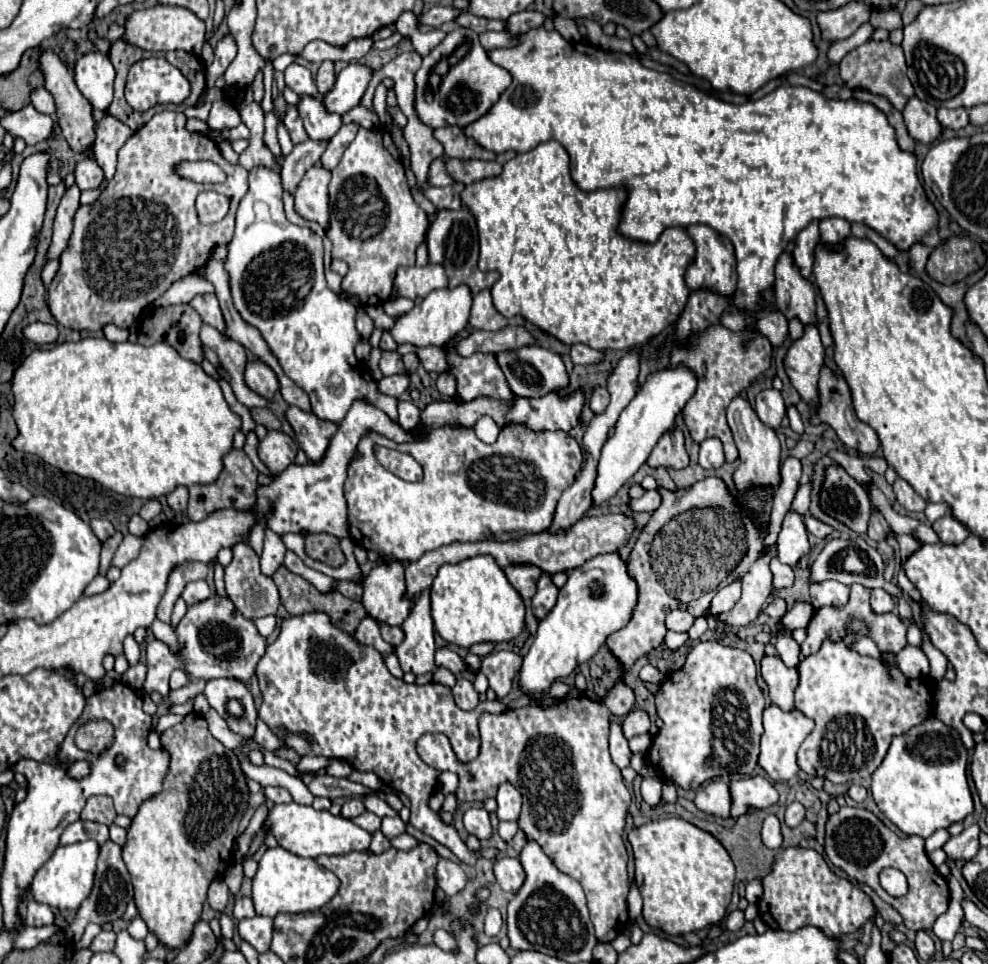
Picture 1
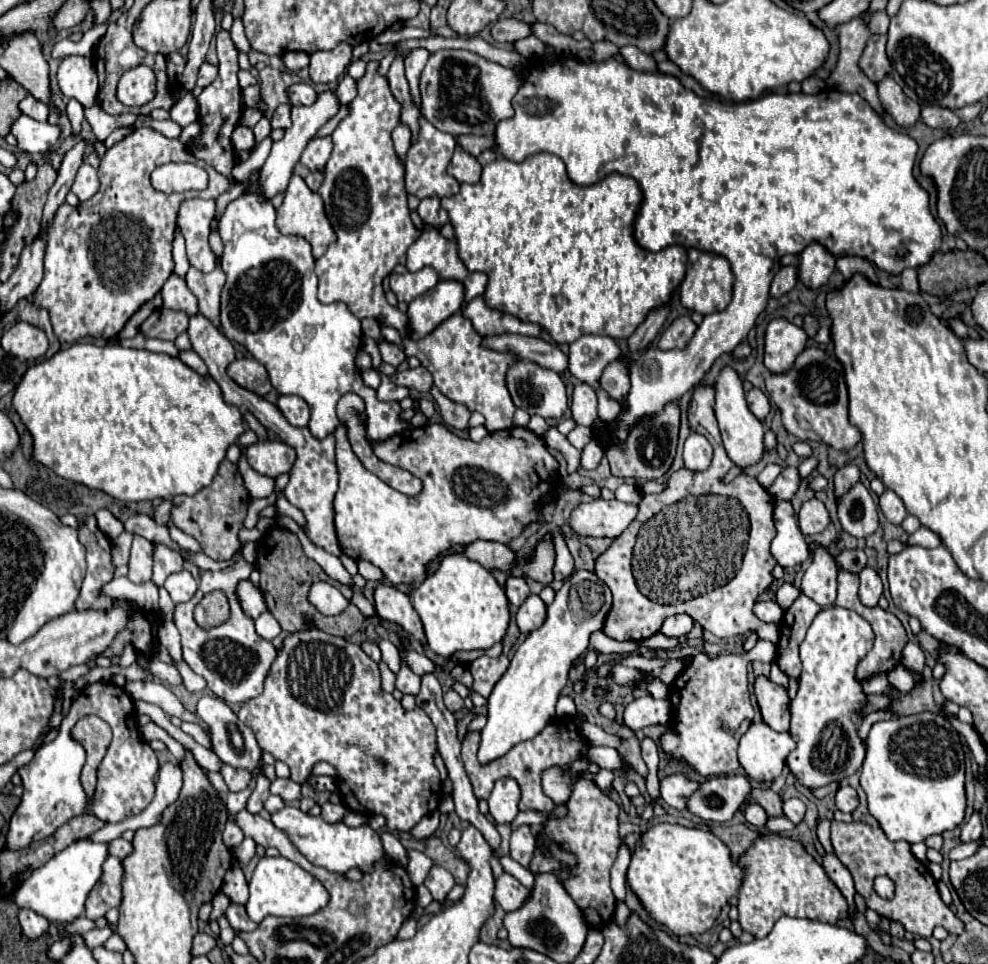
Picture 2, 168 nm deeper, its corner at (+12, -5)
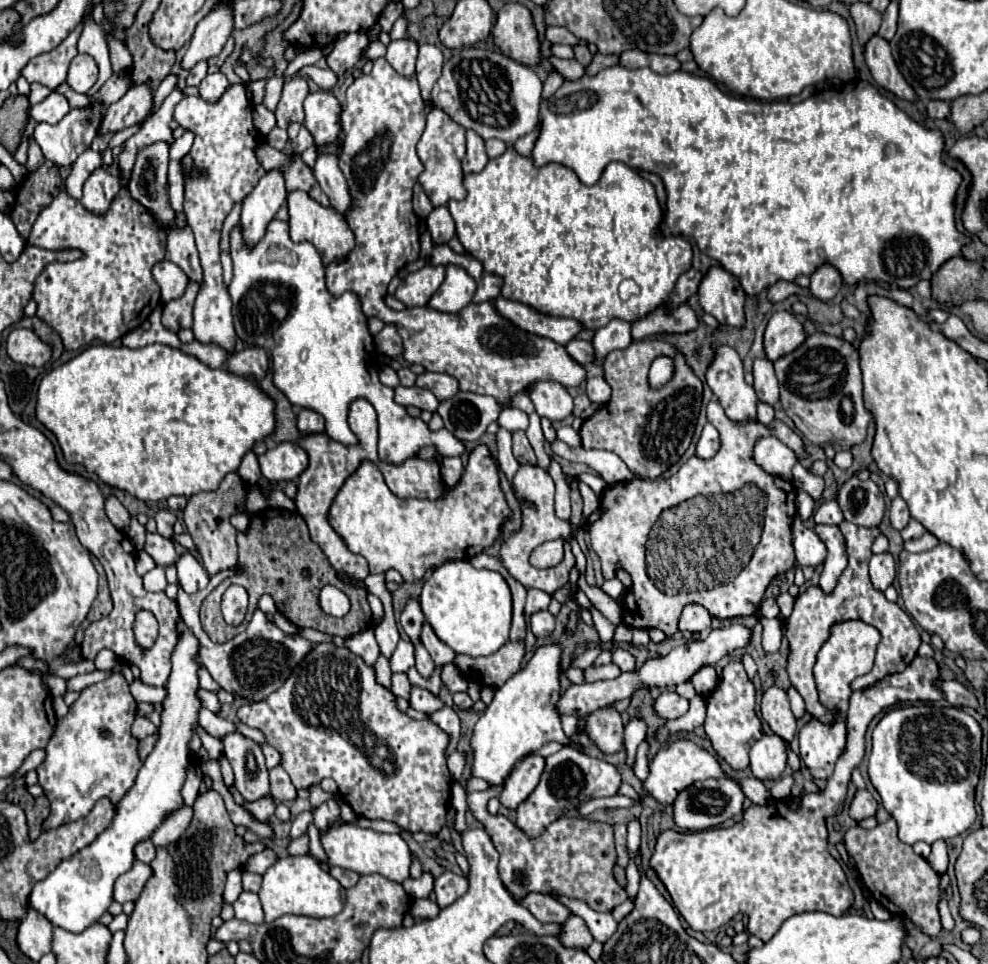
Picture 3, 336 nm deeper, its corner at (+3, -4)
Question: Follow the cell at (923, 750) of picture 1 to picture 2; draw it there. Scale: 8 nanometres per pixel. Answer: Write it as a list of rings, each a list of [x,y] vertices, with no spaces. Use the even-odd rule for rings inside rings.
[[[922,711],[914,715],[902,715],[896,719],[878,721],[872,725],[866,739],[866,759],[862,763],[860,785],[868,797],[868,809],[878,819],[882,831],[890,841],[920,843],[930,835],[938,835],[958,827],[966,809],[966,761],[960,743],[960,733],[952,723],[938,713]]]

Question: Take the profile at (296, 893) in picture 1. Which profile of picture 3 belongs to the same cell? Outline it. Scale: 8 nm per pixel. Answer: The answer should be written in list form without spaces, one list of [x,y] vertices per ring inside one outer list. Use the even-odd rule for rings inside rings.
[[[311,856],[279,858],[265,874],[259,890],[259,900],[265,912],[265,922],[273,922],[285,914],[301,914],[313,918],[335,916],[343,910],[345,888],[327,872],[323,872]]]

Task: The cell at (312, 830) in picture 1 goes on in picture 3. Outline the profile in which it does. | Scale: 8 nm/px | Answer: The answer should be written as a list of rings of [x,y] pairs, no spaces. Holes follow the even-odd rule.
[[[343,822],[341,826],[329,826],[327,830],[319,832],[321,844],[325,848],[327,860],[331,866],[347,868],[357,874],[381,874],[393,882],[403,882],[409,878],[409,864],[411,864],[411,850],[401,834],[381,834],[369,828],[359,828],[355,824]]]

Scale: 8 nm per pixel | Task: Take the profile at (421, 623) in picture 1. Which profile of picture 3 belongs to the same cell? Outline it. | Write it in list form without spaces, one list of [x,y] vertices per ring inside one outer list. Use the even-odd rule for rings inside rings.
[[[415,684],[411,686],[411,698],[409,698],[409,702],[411,702],[411,706],[415,710],[425,712],[425,714],[433,714],[433,712],[443,708],[443,702],[437,696],[433,696],[429,690],[425,690],[421,686],[415,686]]]

